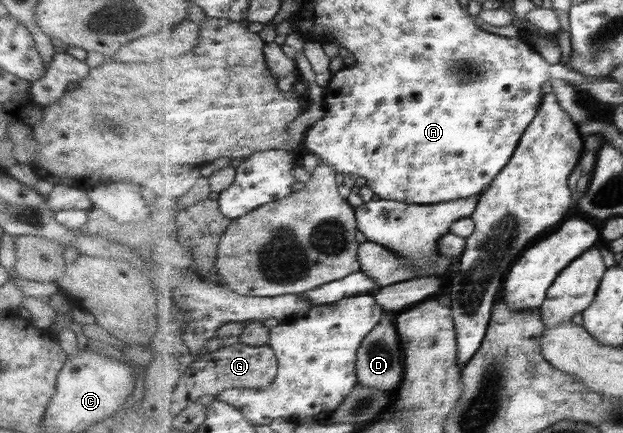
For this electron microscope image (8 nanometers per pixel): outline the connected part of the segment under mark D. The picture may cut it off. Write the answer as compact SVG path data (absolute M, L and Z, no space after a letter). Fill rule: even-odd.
M394 321L380 324L358 350L358 382L385 392L399 389L404 378L404 351Z

